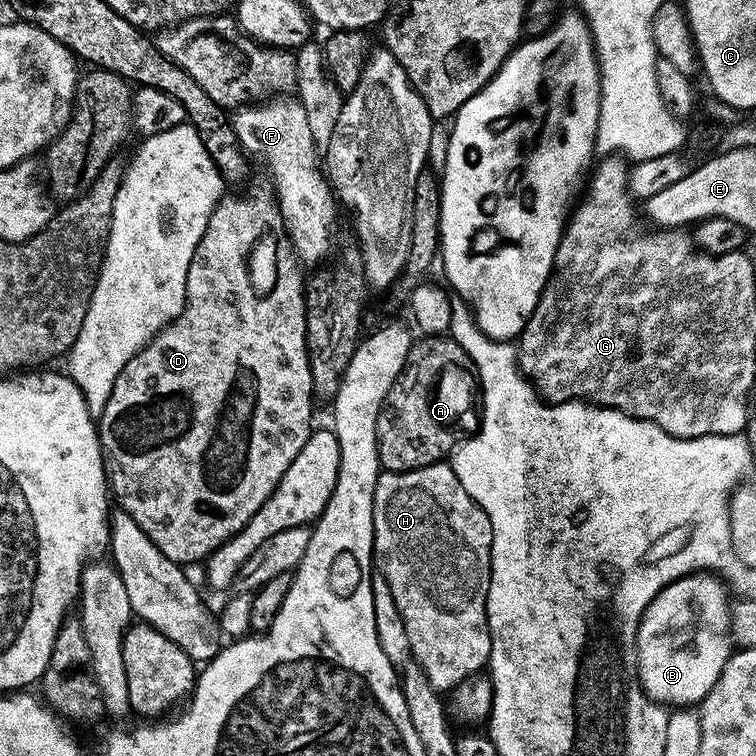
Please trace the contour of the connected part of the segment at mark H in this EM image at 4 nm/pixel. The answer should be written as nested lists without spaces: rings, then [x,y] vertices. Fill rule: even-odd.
[[[441,462],[409,472],[381,471],[372,499],[374,542],[378,568],[394,596],[405,623],[411,659],[437,690],[453,690],[487,665],[492,649],[488,629],[488,591],[492,581],[490,518],[462,490],[451,463]]]

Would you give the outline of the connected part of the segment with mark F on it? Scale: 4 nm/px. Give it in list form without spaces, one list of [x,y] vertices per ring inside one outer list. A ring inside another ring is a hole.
[[[284,98],[273,100],[276,101],[266,100],[257,103],[260,104],[258,106],[246,104],[239,107],[232,114],[234,116],[231,115],[230,123],[245,155],[255,163],[257,161],[262,164],[272,174],[272,182],[276,190],[274,196],[277,208],[280,210],[281,225],[283,231],[286,230],[285,235],[292,242],[293,252],[297,259],[305,265],[316,263],[316,265],[319,265],[322,262],[320,260],[330,248],[332,228],[336,220],[336,208],[338,209],[336,196],[327,181],[325,173],[321,170],[318,145],[312,138],[303,105],[294,100],[292,103],[286,102]]]

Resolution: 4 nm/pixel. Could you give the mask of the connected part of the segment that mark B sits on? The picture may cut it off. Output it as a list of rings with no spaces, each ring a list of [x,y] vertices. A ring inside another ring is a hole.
[[[693,574],[675,580],[650,602],[636,631],[636,662],[640,684],[656,703],[665,706],[692,706],[706,698],[718,682],[734,651],[734,608],[728,604],[730,588],[716,574]]]

